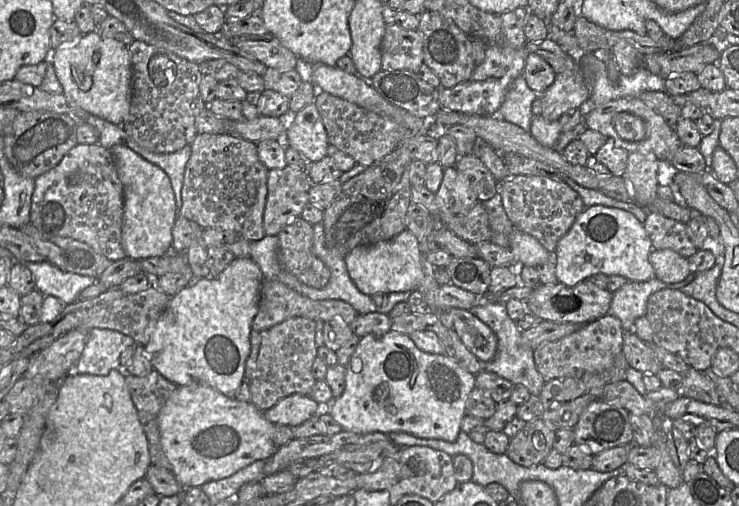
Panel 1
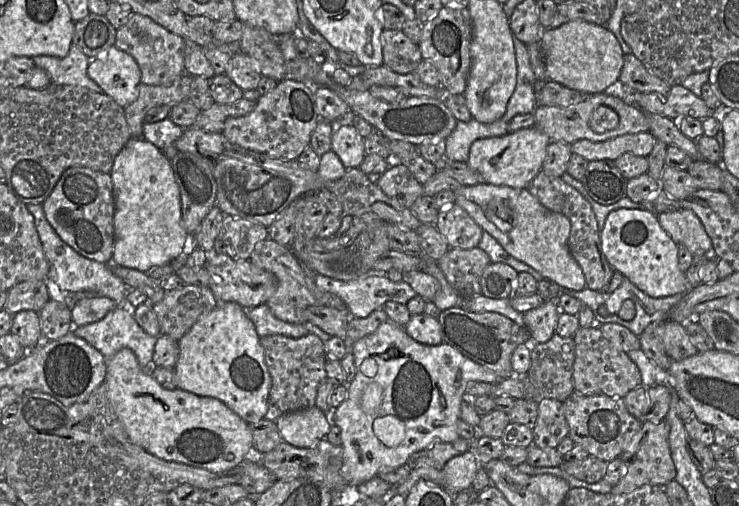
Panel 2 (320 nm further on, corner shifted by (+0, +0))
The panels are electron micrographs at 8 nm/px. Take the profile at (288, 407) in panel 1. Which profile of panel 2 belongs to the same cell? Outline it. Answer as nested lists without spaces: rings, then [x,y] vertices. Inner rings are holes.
[[[231,301],[219,302],[214,309],[201,315],[177,343],[179,355],[173,367],[176,389],[219,399],[248,424],[265,418],[268,412],[271,377],[265,363],[260,337],[241,305]]]

